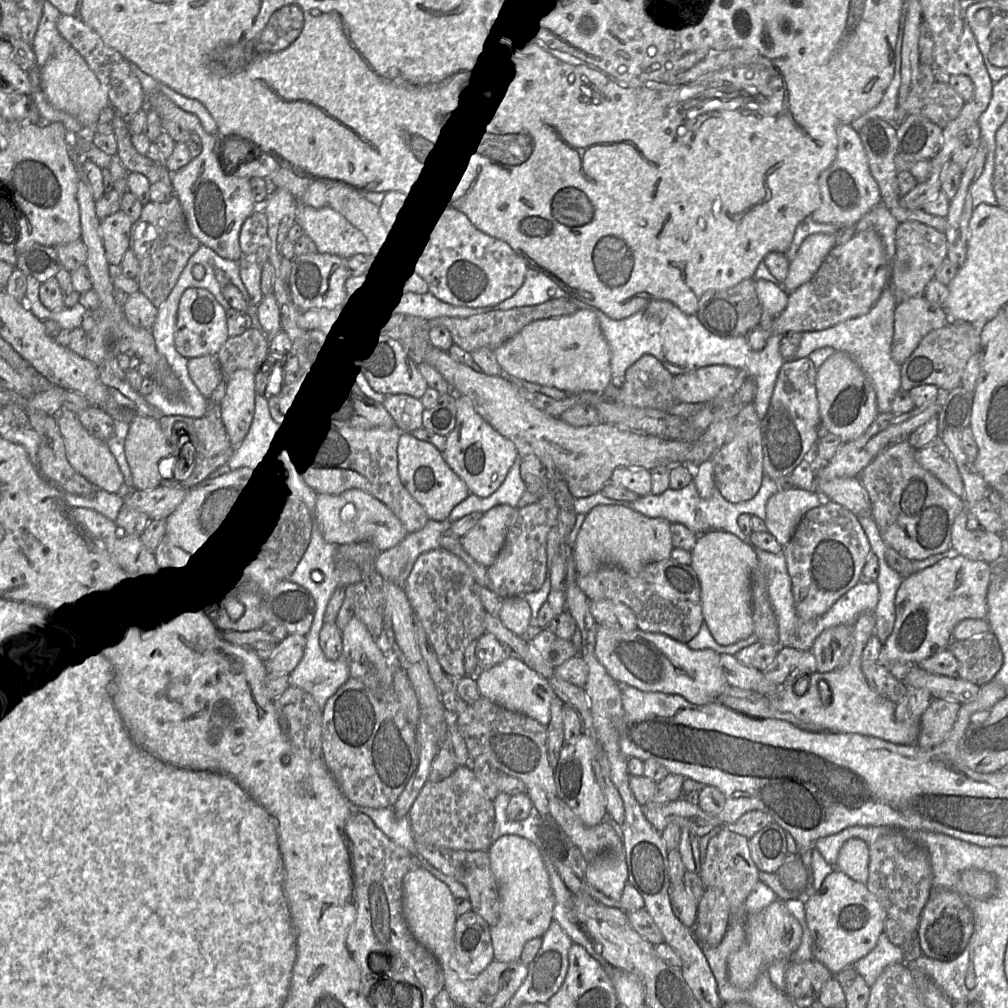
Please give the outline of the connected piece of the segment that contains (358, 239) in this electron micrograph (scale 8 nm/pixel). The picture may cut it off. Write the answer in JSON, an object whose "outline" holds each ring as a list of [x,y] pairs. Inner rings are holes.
{"outline":[[[298,203],[296,221],[315,243],[317,252],[347,258],[367,255],[369,244],[363,233],[332,208],[313,208]]]}

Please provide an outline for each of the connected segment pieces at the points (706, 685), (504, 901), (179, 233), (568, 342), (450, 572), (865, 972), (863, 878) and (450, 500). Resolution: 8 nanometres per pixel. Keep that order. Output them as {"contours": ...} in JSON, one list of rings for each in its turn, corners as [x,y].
{"contours":[[[[597,625],[595,655],[610,677],[620,685],[628,685],[645,692],[681,695],[690,703],[706,705],[718,700],[729,685],[720,665],[720,654],[712,649],[692,650],[687,644],[671,637],[644,632],[640,629],[621,631]]],[[[504,835],[491,843],[487,852],[500,895],[499,921],[490,927],[494,960],[516,962],[525,943],[542,938],[548,930],[553,921],[555,897],[541,853],[531,841],[518,835]]],[[[175,195],[166,203],[150,201],[144,205],[140,218],[133,223],[129,248],[141,266],[139,289],[157,309],[168,298],[188,260],[200,245],[189,230]]],[[[578,309],[571,315],[532,321],[497,348],[495,355],[503,374],[510,379],[524,379],[529,382],[556,387],[568,394],[603,393],[612,379],[610,345],[601,329],[597,316],[586,309]]],[[[437,548],[419,555],[403,585],[414,616],[426,631],[439,664],[453,678],[466,676],[465,648],[485,632],[487,611],[474,593],[475,583],[468,565],[461,558],[446,549]]],[[[883,931],[875,947],[852,966],[871,988],[883,969],[895,963],[903,963],[903,949],[893,945]]],[[[852,838],[841,847],[835,869],[854,881],[867,884],[869,861],[870,846],[859,838]]],[[[403,432],[397,445],[397,458],[398,475],[403,486],[429,519],[447,521],[453,508],[469,496],[470,491],[465,482],[448,466],[443,452],[433,444]]]]}

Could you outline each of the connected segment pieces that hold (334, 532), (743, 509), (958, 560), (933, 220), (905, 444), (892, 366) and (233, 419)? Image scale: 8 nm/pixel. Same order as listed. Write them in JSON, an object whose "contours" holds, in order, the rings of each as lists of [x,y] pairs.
{"contours":[[[[349,489],[339,495],[317,493],[314,518],[324,540],[338,545],[368,541],[379,552],[394,547],[408,534],[402,522],[380,500],[359,489]]],[[[764,475],[761,487],[757,494],[750,500],[739,503],[727,501],[715,488],[709,499],[702,499],[697,491],[696,485],[692,480],[687,486],[680,490],[668,488],[660,495],[648,494],[641,496],[635,501],[615,500],[604,496],[601,492],[584,498],[576,498],[573,502],[577,514],[585,514],[597,505],[622,505],[633,509],[650,518],[664,518],[670,523],[680,523],[685,525],[695,535],[700,536],[709,531],[724,531],[738,536],[741,540],[747,542],[748,536],[745,536],[738,525],[738,517],[741,514],[750,514],[766,519],[766,504],[768,499],[778,492],[778,487],[773,479]]],[[[962,555],[945,558],[932,566],[904,578],[895,596],[896,618],[893,630],[883,642],[878,663],[890,669],[895,663],[918,665],[921,661],[947,648],[952,640],[955,626],[962,620],[986,618],[987,594],[991,581],[991,566]]],[[[872,118],[864,124],[859,134],[868,159],[871,175],[874,177],[879,186],[881,202],[888,208],[894,218],[899,223],[905,222],[907,220],[916,220],[945,233],[947,227],[946,217],[929,214],[923,209],[910,210],[900,205],[899,200],[901,194],[899,193],[897,186],[898,172],[894,162],[897,147],[896,125],[889,123],[881,118]]],[[[907,439],[895,442],[881,451],[858,477],[868,493],[872,517],[887,547],[893,548],[910,561],[920,561],[948,551],[954,521],[967,505],[962,496],[954,494],[937,477],[924,469],[916,461],[914,452],[915,448]]],[[[887,286],[867,314],[848,319],[824,330],[803,332],[798,351],[793,358],[808,357],[813,351],[826,346],[831,346],[836,351],[846,352],[870,380],[876,392],[879,413],[893,412],[892,401],[896,393],[902,389],[900,365],[892,357],[892,340],[897,304],[898,302],[891,288]]],[[[239,369],[225,379],[225,397],[218,407],[231,445],[241,445],[250,430],[255,412],[255,375],[249,370]]]]}

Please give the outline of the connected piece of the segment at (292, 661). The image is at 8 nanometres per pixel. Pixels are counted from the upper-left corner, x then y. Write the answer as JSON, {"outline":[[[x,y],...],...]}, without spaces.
{"outline":[[[287,633],[287,635],[276,644],[270,657],[265,660],[267,672],[290,673],[302,658],[305,644],[305,635]]]}

